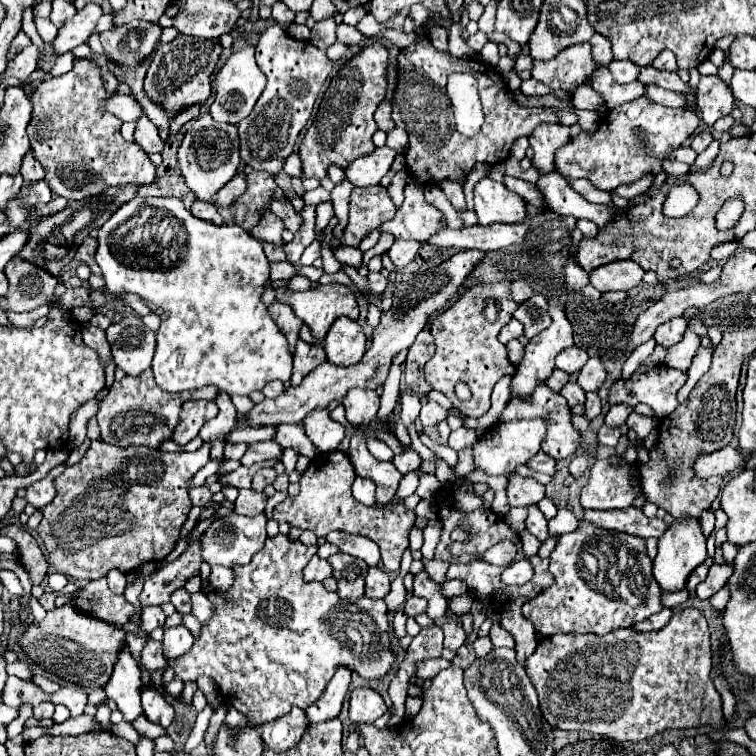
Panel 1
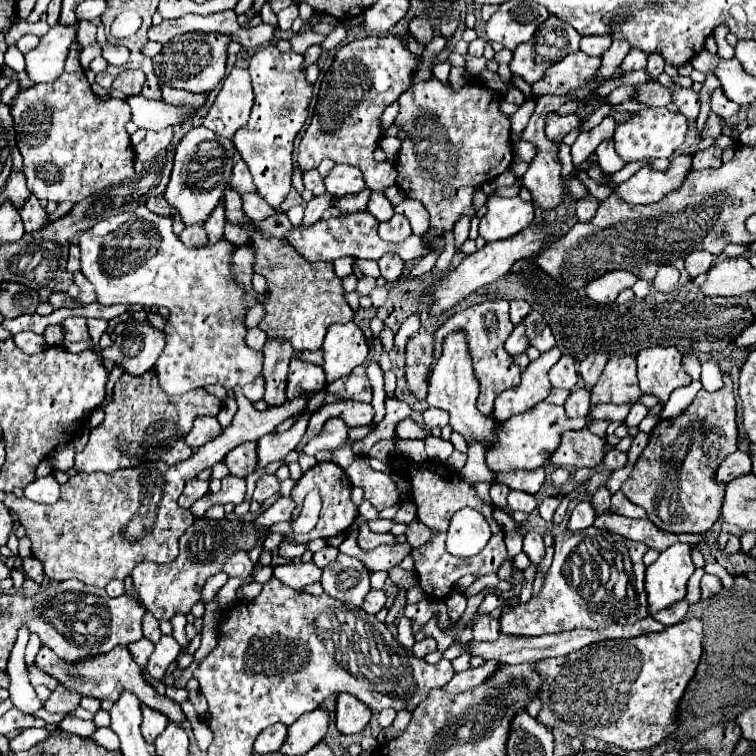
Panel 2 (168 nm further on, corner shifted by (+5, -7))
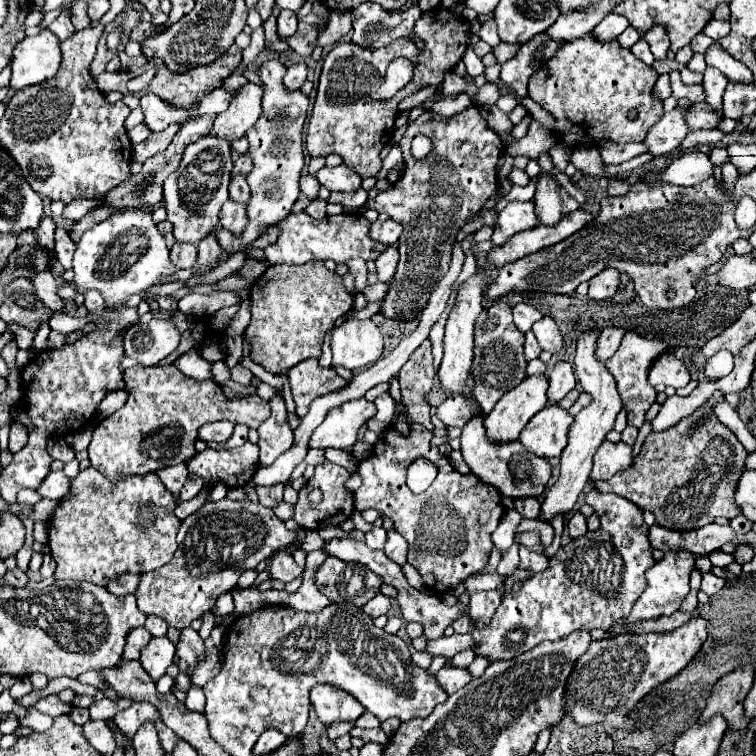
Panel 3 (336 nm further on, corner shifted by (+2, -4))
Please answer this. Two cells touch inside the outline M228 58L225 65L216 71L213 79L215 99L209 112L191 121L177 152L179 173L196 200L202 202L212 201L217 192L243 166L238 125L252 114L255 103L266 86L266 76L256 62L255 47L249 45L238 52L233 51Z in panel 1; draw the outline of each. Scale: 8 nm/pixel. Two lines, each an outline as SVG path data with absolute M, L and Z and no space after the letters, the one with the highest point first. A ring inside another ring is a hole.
M249 45L238 52L233 51L225 65L219 67L213 79L215 99L208 109L211 118L220 123L239 125L240 122L252 114L257 99L266 86L266 76L261 72L255 58L255 47Z
M205 113L191 121L184 135L177 152L179 173L196 200L210 202L243 166L238 125L217 122L210 113Z

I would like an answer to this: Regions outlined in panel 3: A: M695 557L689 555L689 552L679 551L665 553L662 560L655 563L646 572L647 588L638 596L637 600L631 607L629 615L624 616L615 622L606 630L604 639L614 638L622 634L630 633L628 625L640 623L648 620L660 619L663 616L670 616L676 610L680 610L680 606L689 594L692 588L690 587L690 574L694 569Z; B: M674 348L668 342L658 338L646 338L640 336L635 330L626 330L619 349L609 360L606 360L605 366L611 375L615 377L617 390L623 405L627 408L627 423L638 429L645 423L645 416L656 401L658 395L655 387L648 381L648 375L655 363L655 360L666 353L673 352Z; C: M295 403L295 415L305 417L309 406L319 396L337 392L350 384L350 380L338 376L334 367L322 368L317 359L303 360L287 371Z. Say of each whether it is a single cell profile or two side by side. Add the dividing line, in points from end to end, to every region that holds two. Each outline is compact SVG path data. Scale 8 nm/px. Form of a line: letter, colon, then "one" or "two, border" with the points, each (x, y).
A: one
B: one
C: one

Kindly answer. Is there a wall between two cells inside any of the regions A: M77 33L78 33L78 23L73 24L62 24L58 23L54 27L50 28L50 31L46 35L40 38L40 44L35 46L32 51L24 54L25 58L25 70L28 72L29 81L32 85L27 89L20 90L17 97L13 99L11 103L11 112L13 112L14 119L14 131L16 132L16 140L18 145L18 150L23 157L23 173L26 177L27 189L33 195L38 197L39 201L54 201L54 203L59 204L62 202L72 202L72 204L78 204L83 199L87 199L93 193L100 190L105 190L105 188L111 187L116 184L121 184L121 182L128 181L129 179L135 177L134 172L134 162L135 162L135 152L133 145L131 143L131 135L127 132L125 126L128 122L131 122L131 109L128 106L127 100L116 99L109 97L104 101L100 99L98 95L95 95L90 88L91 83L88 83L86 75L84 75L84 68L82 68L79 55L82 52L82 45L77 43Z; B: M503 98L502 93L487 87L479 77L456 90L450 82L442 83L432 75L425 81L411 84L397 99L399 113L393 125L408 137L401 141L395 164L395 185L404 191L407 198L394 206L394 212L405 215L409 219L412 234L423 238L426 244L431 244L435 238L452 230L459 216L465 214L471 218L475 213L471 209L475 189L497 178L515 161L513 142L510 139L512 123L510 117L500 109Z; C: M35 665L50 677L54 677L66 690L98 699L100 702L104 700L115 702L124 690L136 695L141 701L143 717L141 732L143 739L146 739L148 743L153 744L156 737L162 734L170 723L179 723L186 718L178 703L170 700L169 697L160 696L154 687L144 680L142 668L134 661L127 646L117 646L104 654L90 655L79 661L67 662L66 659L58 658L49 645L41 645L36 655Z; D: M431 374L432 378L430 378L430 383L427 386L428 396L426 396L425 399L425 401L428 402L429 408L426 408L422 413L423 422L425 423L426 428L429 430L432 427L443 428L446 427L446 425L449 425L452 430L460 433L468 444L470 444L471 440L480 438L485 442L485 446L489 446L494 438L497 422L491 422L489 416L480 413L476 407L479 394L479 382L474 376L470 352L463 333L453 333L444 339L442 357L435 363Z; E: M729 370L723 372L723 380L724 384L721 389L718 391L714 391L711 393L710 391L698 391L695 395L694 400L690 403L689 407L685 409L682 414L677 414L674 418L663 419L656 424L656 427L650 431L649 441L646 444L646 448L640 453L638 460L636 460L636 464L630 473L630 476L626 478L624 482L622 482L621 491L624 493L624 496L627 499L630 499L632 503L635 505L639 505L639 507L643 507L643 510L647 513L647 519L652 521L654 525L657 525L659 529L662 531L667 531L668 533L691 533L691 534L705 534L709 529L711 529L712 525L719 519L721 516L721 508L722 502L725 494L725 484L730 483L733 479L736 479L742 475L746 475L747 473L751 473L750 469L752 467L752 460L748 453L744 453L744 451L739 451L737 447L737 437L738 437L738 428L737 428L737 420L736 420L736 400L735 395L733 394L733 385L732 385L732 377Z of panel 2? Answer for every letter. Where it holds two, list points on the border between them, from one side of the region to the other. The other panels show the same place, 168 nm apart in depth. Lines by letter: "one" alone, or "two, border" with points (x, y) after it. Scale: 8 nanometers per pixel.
A: two, border (76, 42), (69, 48), (62, 71), (53, 81), (32, 84)
B: two, border (407, 198), (417, 200), (429, 214), (428, 226), (430, 229), (421, 237)
C: two, border (141, 704), (156, 708), (171, 722)
D: two, border (429, 408), (436, 407), (444, 410), (448, 415), (449, 424)
E: two, border (737, 450), (730, 453), (713, 472), (712, 477), (717, 482), (724, 484)

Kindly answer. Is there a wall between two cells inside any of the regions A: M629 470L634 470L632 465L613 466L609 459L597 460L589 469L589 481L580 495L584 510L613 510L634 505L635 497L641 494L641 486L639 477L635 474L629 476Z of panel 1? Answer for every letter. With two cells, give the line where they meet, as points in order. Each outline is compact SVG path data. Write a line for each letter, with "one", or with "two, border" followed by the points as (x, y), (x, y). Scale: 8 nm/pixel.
A: one

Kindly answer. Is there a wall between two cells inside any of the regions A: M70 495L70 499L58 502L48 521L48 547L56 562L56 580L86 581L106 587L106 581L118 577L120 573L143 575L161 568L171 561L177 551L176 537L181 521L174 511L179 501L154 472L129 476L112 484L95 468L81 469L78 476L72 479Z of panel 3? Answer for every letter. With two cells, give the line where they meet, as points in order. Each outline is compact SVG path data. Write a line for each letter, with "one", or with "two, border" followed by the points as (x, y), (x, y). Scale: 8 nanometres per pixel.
A: one

